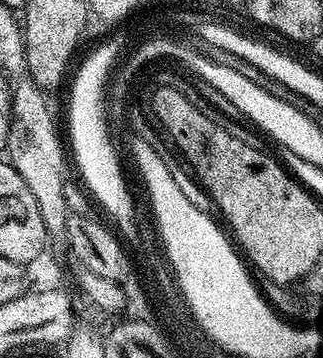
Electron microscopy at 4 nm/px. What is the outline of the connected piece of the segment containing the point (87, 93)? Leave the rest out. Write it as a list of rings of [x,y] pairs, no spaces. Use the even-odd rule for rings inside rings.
[[[104,38],[97,42],[97,47],[90,50],[81,61],[75,75],[71,76],[68,95],[68,135],[66,134],[72,161],[78,167],[82,178],[81,182],[85,190],[93,197],[93,200],[110,215],[114,220],[113,226],[123,238],[131,238],[130,229],[137,228],[134,218],[134,201],[129,191],[128,181],[120,181],[118,167],[114,161],[114,155],[110,151],[110,145],[106,141],[106,133],[102,127],[102,111],[100,111],[100,97],[102,97],[102,83],[104,75],[110,69],[110,63],[114,55],[118,53],[120,43],[112,41],[107,43]]]

